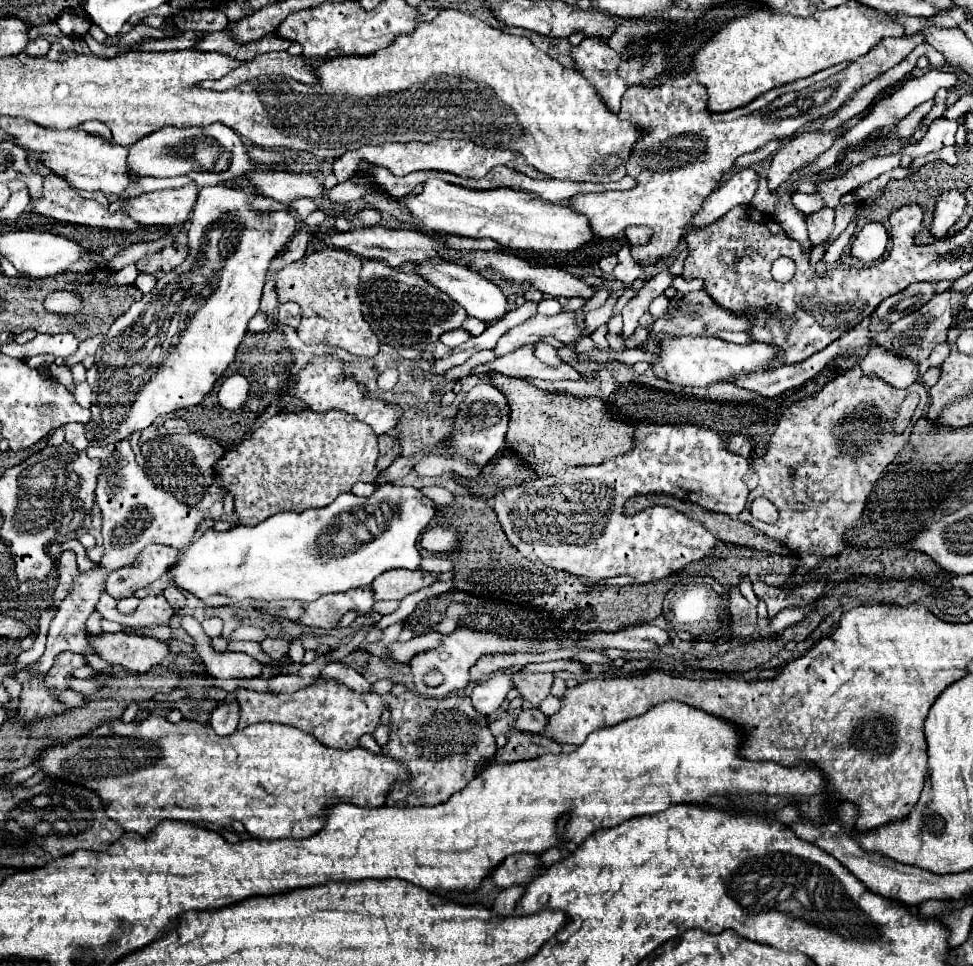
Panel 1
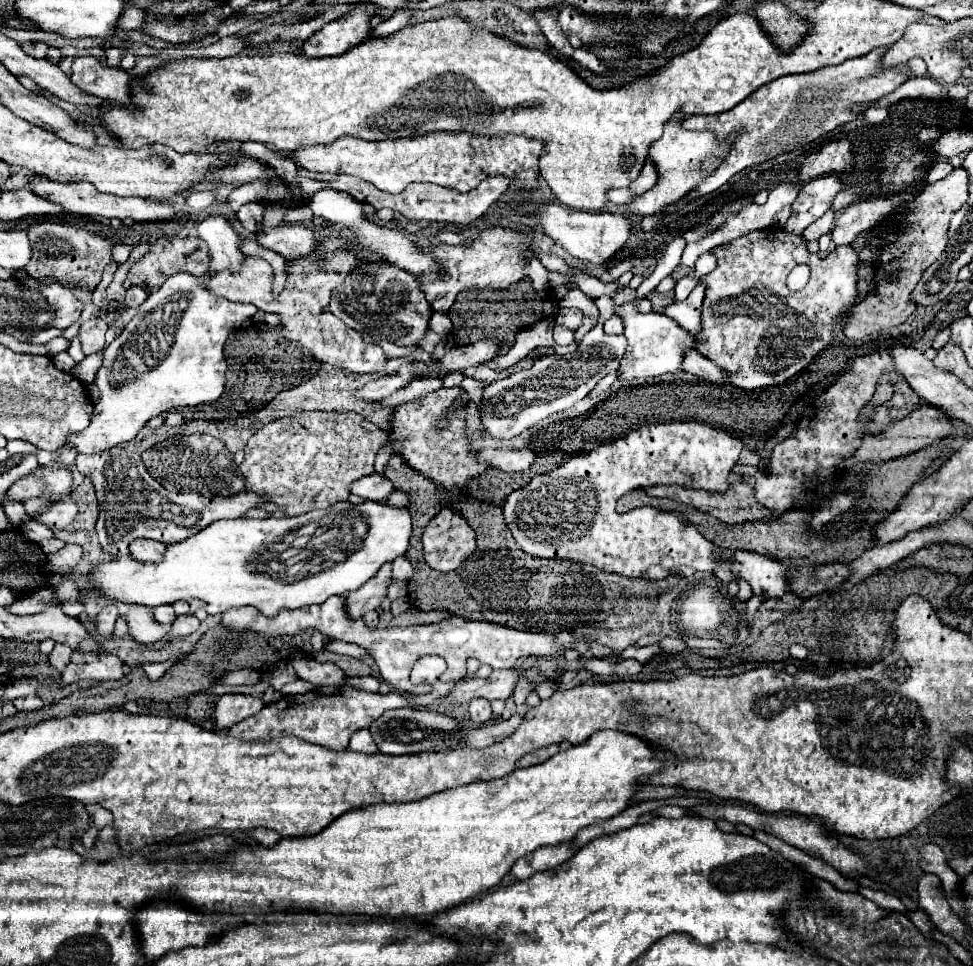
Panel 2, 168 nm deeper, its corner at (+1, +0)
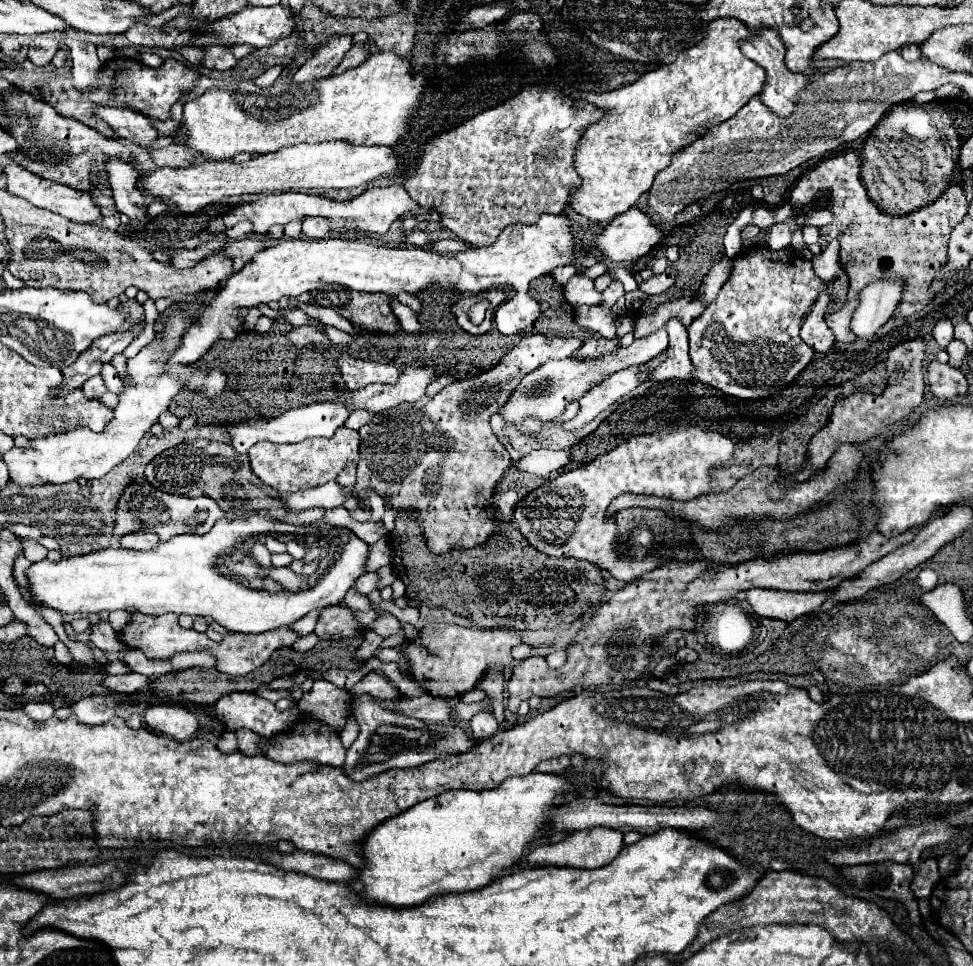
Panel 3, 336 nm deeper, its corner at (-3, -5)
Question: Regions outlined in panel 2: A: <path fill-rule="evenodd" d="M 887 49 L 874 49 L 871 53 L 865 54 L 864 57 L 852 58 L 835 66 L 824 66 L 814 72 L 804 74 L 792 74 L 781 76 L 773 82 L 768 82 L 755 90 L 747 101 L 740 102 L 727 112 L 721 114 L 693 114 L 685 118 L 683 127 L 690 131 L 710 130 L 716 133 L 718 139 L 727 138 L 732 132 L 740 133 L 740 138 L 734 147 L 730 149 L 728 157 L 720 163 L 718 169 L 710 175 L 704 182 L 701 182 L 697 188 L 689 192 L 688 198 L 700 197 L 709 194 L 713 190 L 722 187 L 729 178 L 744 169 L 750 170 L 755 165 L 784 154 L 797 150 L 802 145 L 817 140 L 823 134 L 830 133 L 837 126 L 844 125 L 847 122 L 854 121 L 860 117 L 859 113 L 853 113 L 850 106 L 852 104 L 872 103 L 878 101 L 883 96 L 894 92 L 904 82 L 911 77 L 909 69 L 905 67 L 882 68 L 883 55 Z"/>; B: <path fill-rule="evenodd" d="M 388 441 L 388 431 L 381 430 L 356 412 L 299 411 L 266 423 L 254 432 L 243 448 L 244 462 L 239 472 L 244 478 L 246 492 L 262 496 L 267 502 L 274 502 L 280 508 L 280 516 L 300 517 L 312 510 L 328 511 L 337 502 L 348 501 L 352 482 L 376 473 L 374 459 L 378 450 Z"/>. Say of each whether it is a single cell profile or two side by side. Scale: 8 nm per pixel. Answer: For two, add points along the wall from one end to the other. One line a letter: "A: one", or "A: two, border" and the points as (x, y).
A: one
B: one

